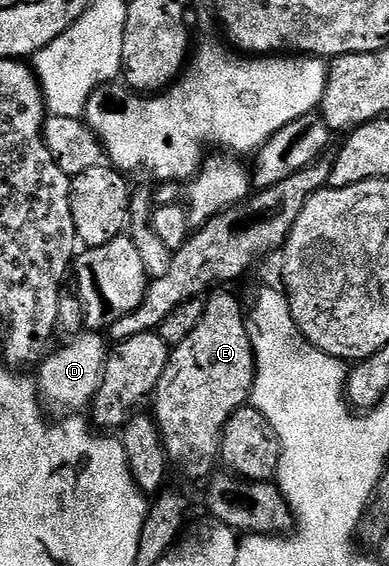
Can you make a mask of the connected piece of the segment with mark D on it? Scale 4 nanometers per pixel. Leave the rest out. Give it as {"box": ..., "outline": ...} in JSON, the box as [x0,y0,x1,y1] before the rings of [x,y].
{"box":[38,330,110,410],"outline":[[[84,330],[73,335],[69,344],[64,344],[56,353],[45,355],[39,365],[38,391],[45,401],[64,410],[84,410],[93,403],[104,377],[104,367],[108,361],[110,344],[103,340],[96,330]]]}

